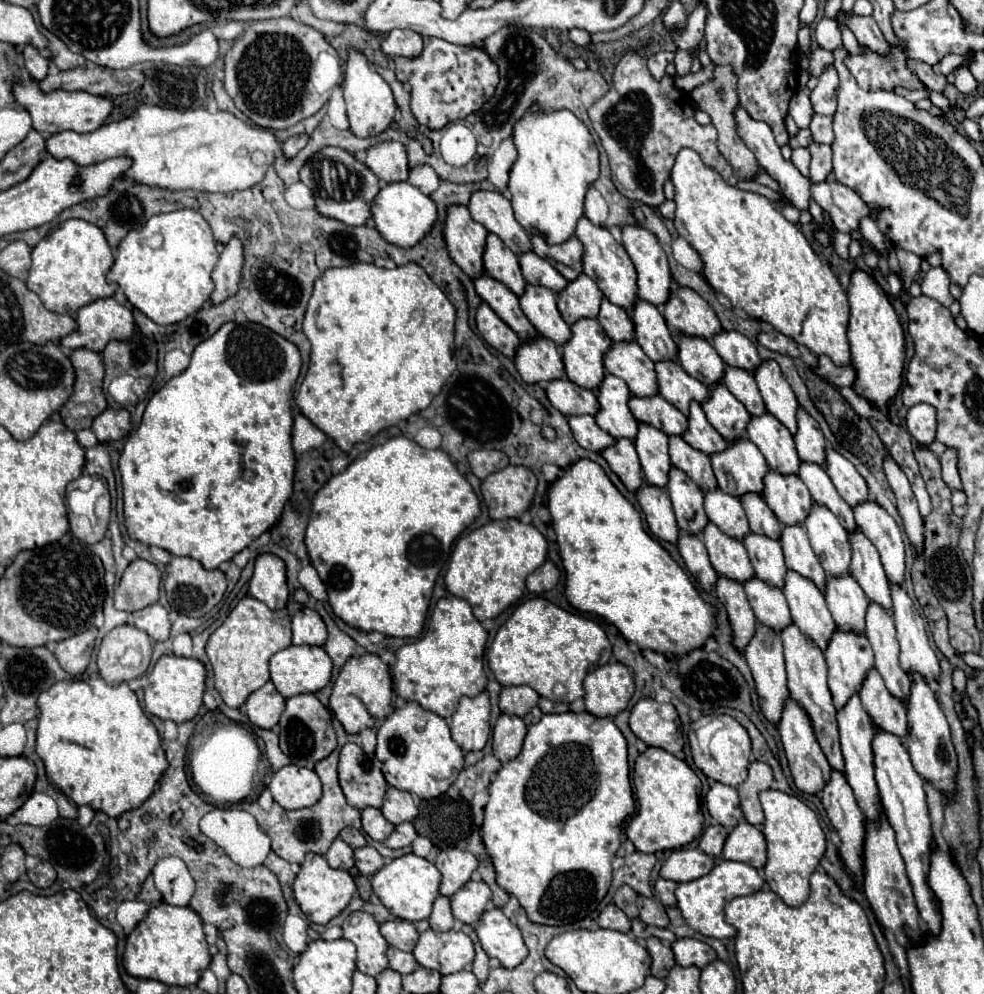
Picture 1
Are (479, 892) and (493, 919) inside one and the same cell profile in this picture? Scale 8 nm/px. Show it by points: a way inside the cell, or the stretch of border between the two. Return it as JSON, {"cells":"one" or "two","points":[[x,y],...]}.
{"cells":"two","points":[[474,927],[476,923],[478,923],[478,921],[481,919],[483,912],[486,911],[488,907]]}

